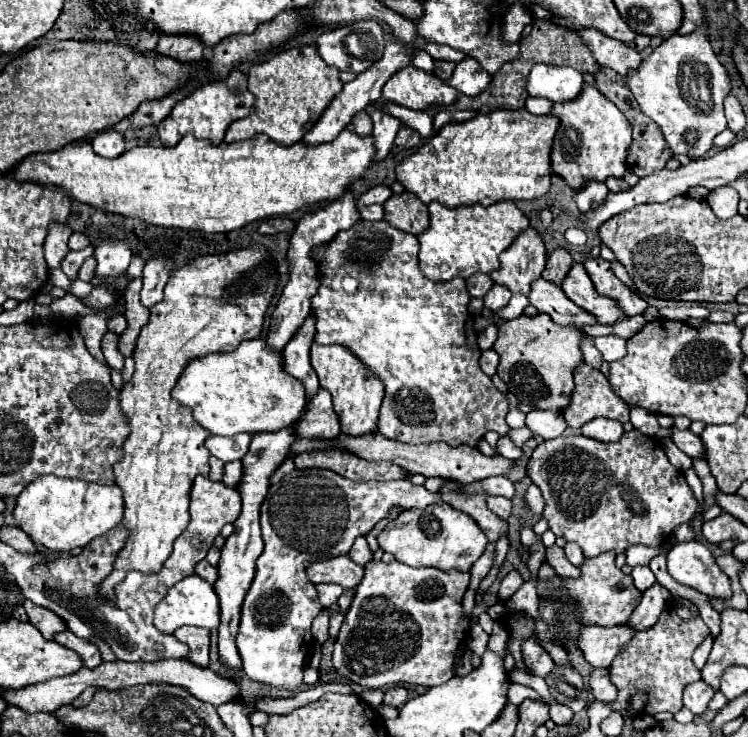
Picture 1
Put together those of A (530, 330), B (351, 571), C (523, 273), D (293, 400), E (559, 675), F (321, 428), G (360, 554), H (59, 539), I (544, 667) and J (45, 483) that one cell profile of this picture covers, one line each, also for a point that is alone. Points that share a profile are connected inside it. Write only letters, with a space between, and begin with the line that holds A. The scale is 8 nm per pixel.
A
B
C
D
E
F
G
H J
I

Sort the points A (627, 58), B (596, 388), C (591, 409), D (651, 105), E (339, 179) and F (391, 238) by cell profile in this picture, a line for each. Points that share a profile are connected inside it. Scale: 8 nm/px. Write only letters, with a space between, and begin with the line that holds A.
A
B C
D
E
F

